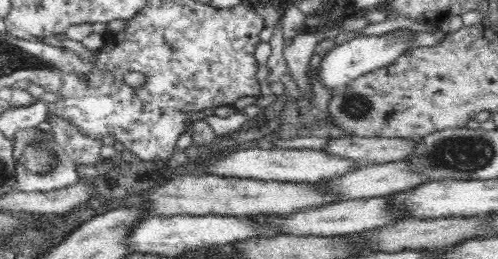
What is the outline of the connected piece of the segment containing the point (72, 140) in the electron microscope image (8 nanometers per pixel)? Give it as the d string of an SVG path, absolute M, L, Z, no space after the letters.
M50 117L46 120L52 124L52 134L55 140L77 166L96 166L98 161L102 161L100 147L104 144L101 139L84 135L73 123L63 117Z

